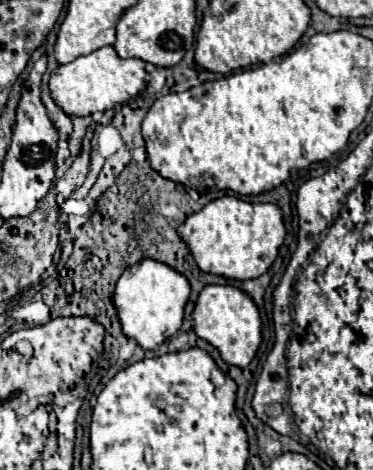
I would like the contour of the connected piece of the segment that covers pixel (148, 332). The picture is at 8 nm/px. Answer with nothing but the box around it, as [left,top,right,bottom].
[114,260,190,350]

